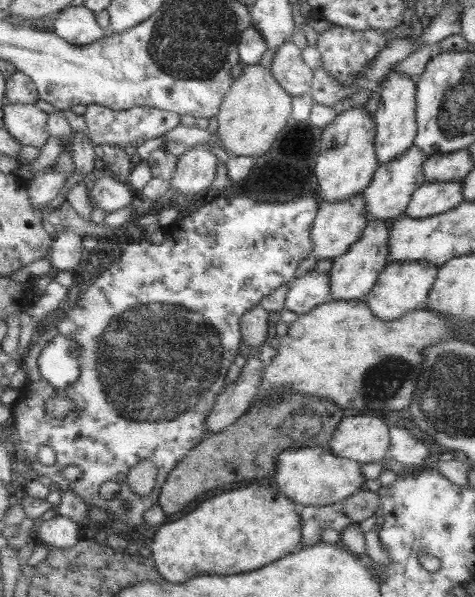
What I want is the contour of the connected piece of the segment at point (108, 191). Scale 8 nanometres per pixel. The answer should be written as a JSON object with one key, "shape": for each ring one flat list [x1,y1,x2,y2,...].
{"shape":[[105,175,97,180,92,189,92,199,94,204,106,210,115,212,133,204,133,190,127,186,124,179]]}

